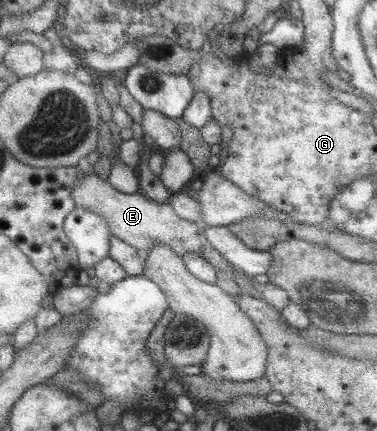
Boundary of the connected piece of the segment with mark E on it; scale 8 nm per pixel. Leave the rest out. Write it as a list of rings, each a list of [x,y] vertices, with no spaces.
[[[92,172],[82,175],[72,191],[72,198],[75,207],[85,208],[101,217],[115,239],[134,246],[137,250],[147,251],[155,245],[165,245],[179,257],[184,252],[193,252],[203,256],[214,269],[229,273],[229,263],[206,240],[204,228],[200,224],[179,218],[168,203],[158,204],[148,200],[140,192],[122,194]]]

